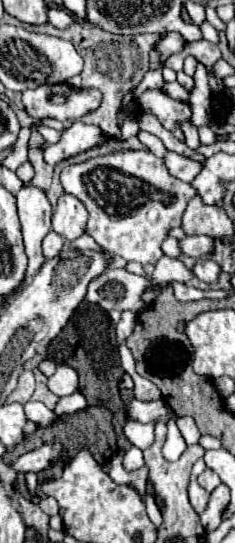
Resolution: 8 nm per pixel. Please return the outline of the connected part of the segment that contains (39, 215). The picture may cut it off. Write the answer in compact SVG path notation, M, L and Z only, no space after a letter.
M34 185L22 187L16 193L16 199L18 199L18 215L22 223L22 233L24 233L24 249L28 257L26 279L22 281L22 287L26 287L26 283L30 283L30 279L40 271L44 263L42 239L50 231L52 207L44 191Z

